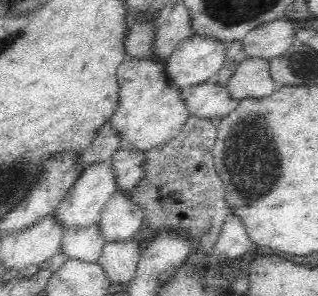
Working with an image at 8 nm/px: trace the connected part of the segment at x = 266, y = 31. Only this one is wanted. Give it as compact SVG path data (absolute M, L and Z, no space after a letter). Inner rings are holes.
M275 19L253 28L241 40L245 58L272 59L295 44L296 24L291 19Z

